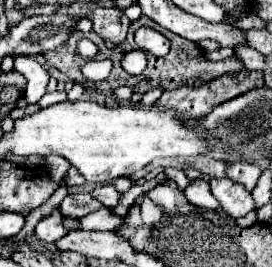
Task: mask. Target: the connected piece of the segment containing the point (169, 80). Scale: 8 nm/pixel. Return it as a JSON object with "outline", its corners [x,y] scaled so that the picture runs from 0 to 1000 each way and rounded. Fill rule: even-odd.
{"outline":[[[596,116],[625,154],[632,154],[632,176],[625,176],[625,199],[603,206],[603,213],[566,213],[566,206],[544,206],[544,243],[529,258],[529,273],[515,281],[478,281],[471,273],[471,296],[463,296],[463,318],[493,333],[493,348],[544,348],[551,333],[654,333],[669,318],[699,318],[699,326],[735,326],[743,311],[765,311],[779,288],[809,288],[824,273],[860,273],[875,266],[875,213],[838,213],[824,228],[765,228],[750,213],[750,191],[713,161],[713,154],[691,154],[662,131],[632,131],[625,116]]]}

